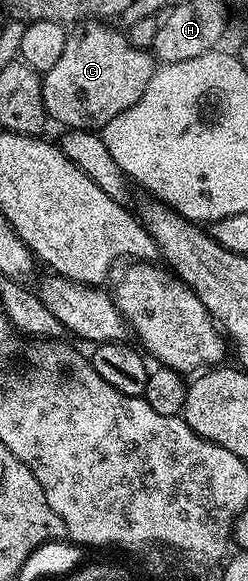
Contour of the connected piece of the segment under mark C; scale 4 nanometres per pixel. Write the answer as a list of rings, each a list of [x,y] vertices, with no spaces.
[[[85,20],[74,24],[68,30],[63,55],[55,65],[43,73],[43,103],[50,122],[58,121],[65,129],[92,129],[100,131],[104,125],[111,123],[115,115],[127,111],[127,107],[135,107],[147,91],[147,83],[151,83],[155,72],[155,58],[152,52],[134,49],[129,44],[128,36],[120,28],[114,27],[104,20]]]

